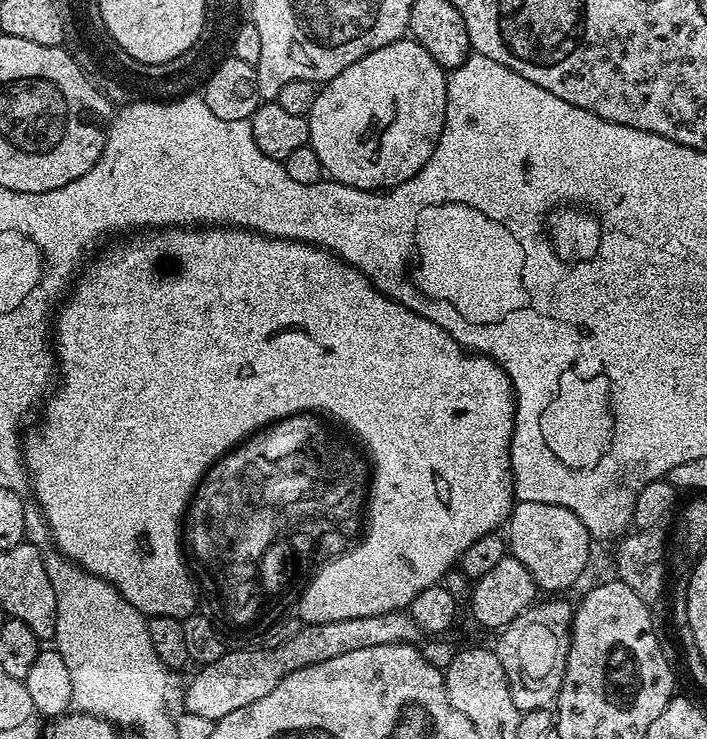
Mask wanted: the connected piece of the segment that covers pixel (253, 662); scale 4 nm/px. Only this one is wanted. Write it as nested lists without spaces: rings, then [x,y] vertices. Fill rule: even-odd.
[[[404,610],[370,618],[346,618],[338,622],[304,624],[300,632],[282,646],[253,646],[240,648],[237,652],[225,650],[218,662],[197,667],[196,677],[189,682],[188,689],[184,692],[183,711],[187,715],[215,722],[242,706],[250,706],[250,702],[258,702],[258,698],[266,698],[266,694],[270,694],[270,690],[274,690],[274,686],[278,686],[278,682],[282,682],[286,674],[294,674],[294,670],[302,670],[318,662],[350,654],[350,650],[366,650],[366,646],[416,644],[421,636],[420,628]]]

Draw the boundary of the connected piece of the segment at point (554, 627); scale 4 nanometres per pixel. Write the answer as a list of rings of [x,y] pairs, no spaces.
[[[564,598],[542,600],[507,624],[499,633],[500,641],[494,644],[498,662],[502,662],[502,670],[506,670],[510,698],[514,698],[514,706],[518,706],[521,713],[555,705],[566,674],[568,647],[572,645],[573,605],[568,605]]]

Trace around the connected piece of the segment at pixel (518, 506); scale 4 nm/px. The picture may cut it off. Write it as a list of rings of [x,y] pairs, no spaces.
[[[516,502],[506,521],[507,551],[534,578],[537,589],[544,594],[564,594],[580,580],[588,568],[588,555],[594,541],[586,526],[578,522],[578,514],[566,510],[566,506],[550,506],[546,502]]]

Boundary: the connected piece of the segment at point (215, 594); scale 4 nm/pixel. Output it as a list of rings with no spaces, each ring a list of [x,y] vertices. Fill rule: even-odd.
[[[311,411],[296,412],[293,416],[285,416],[283,420],[278,420],[276,423],[268,425],[267,428],[261,428],[259,432],[255,433],[254,438],[241,443],[231,452],[221,456],[209,468],[207,476],[196,488],[182,521],[182,544],[190,557],[195,579],[198,581],[203,595],[204,592],[208,595],[208,604],[212,607],[213,612],[211,615],[221,629],[229,628],[236,636],[256,638],[261,632],[265,632],[270,623],[268,600],[284,600],[287,596],[296,595],[299,597],[307,589],[308,581],[314,575],[314,569],[317,567],[316,555],[319,554],[320,548],[325,548],[329,552],[327,555],[335,558],[349,547],[348,539],[356,531],[358,531],[357,533],[361,531],[362,521],[366,516],[366,501],[370,495],[369,461],[363,455],[360,457],[342,437],[332,436],[331,430],[319,418],[321,419],[319,415],[313,414]]]

